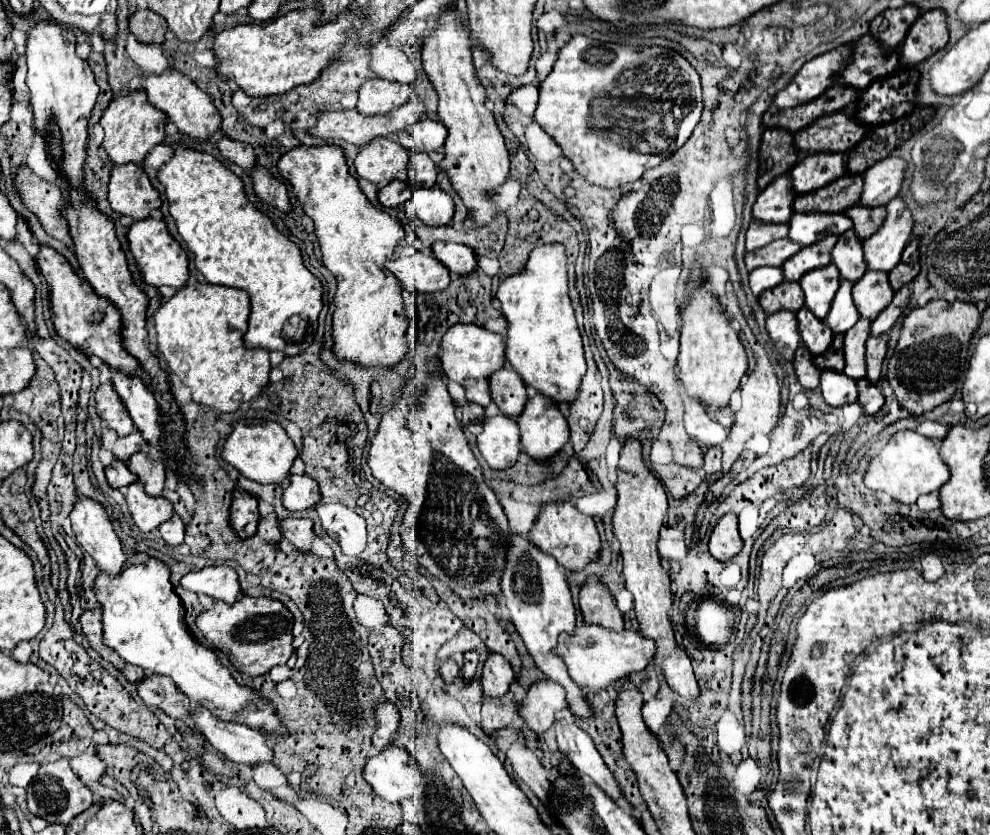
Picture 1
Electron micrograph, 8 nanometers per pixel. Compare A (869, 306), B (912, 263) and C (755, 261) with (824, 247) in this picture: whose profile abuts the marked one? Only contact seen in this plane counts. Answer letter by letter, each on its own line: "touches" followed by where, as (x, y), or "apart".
A: apart
B: apart
C: touches (790, 257)

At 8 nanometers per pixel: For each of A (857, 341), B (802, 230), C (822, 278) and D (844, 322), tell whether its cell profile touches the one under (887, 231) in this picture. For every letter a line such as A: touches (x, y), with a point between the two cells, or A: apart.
A: apart
B: apart
C: apart
D: apart

